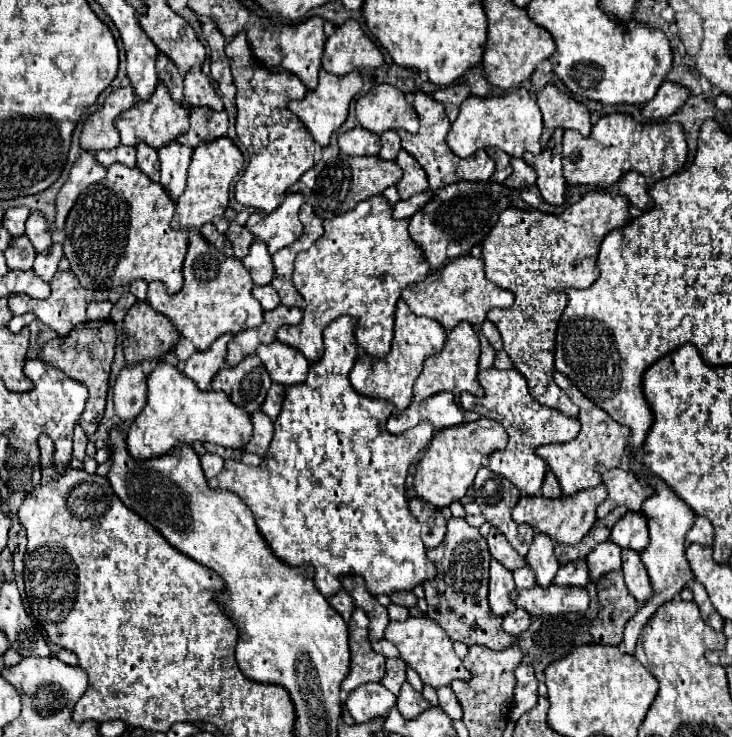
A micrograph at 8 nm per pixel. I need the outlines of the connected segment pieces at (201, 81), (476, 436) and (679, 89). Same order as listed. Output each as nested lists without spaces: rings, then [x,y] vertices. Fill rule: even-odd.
[[[196,66],[184,76],[184,102],[190,106],[208,106],[212,110],[222,110],[222,98],[210,84],[210,78]]]
[[[480,418],[476,422],[458,424],[456,428],[438,430],[416,466],[414,488],[418,498],[434,504],[436,508],[444,508],[450,506],[450,502],[460,500],[474,482],[474,476],[482,466],[482,462],[486,460],[486,456],[494,450],[504,448],[506,442],[508,434],[504,426],[490,418]]]
[[[666,80],[660,86],[660,92],[656,92],[656,96],[642,108],[642,114],[648,120],[668,118],[670,114],[678,112],[686,104],[688,96],[690,96],[690,90],[686,86]]]

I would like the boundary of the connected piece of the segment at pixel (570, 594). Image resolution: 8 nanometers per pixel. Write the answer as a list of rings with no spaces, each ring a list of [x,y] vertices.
[[[554,582],[548,588],[534,586],[528,590],[520,590],[516,598],[516,606],[522,606],[532,616],[586,612],[588,602],[590,598],[584,588],[558,586]]]

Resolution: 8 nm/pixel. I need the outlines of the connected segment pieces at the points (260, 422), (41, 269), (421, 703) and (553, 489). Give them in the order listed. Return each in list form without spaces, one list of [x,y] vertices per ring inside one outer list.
[[[256,410],[252,414],[252,424],[254,424],[254,432],[252,432],[252,438],[248,440],[248,444],[244,446],[244,452],[264,456],[264,452],[268,450],[268,444],[272,440],[272,434],[274,434],[274,424],[262,410]]]
[[[52,244],[46,252],[36,254],[36,260],[34,260],[34,268],[32,268],[32,270],[34,270],[42,280],[50,282],[52,276],[56,274],[56,270],[58,270],[58,262],[62,260],[62,256],[64,256],[62,244]]]
[[[404,682],[402,684],[402,690],[400,690],[400,694],[398,694],[398,710],[400,710],[400,714],[406,718],[406,720],[414,720],[420,712],[424,712],[424,710],[428,710],[432,704],[420,694],[420,692],[416,692],[412,686],[410,686],[410,682]]]
[[[548,472],[548,474],[546,474],[546,478],[544,478],[542,494],[544,494],[546,498],[560,498],[560,496],[562,496],[560,484],[558,484],[558,480],[556,480],[556,476],[554,476],[552,472]]]

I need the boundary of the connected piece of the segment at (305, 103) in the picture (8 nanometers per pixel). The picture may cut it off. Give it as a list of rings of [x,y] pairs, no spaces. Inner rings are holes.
[[[320,68],[320,84],[316,90],[308,90],[306,96],[302,100],[292,100],[288,104],[288,108],[300,116],[300,120],[304,122],[304,126],[310,130],[312,138],[320,144],[320,146],[328,146],[330,136],[334,130],[338,130],[346,116],[348,116],[348,106],[350,100],[362,90],[362,76],[358,70],[352,70],[344,76],[336,76],[332,72],[324,72],[324,68]]]

